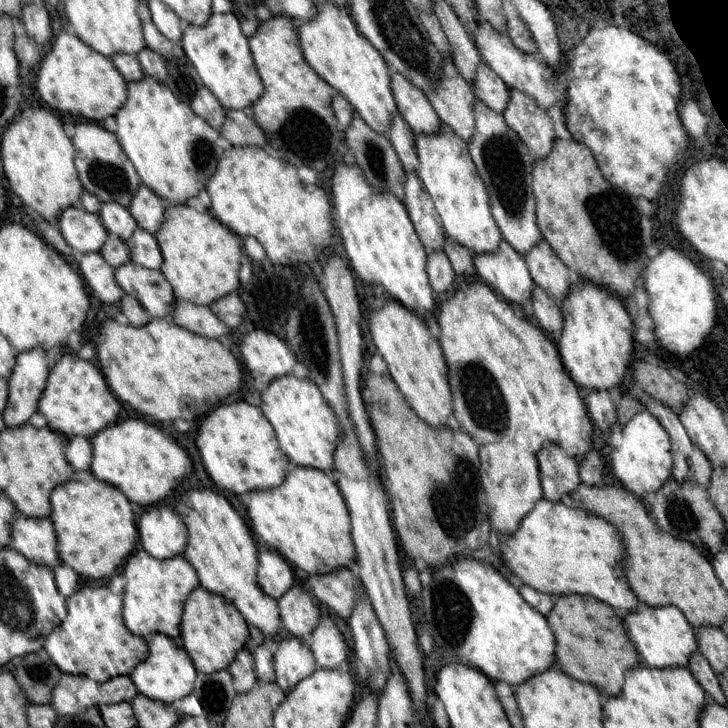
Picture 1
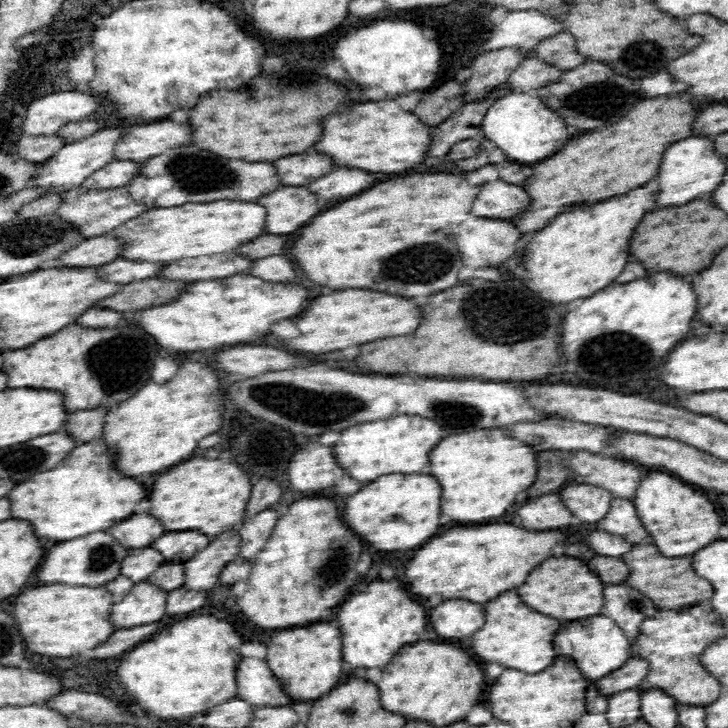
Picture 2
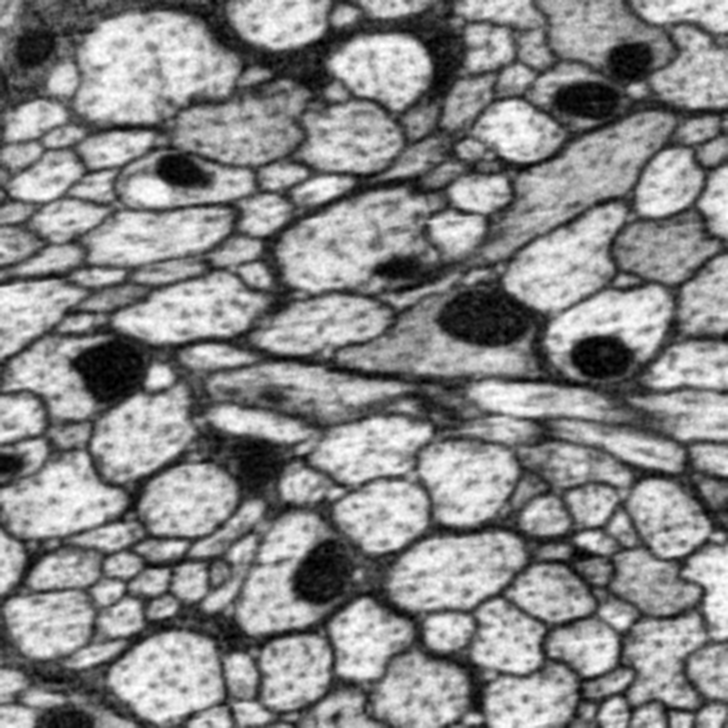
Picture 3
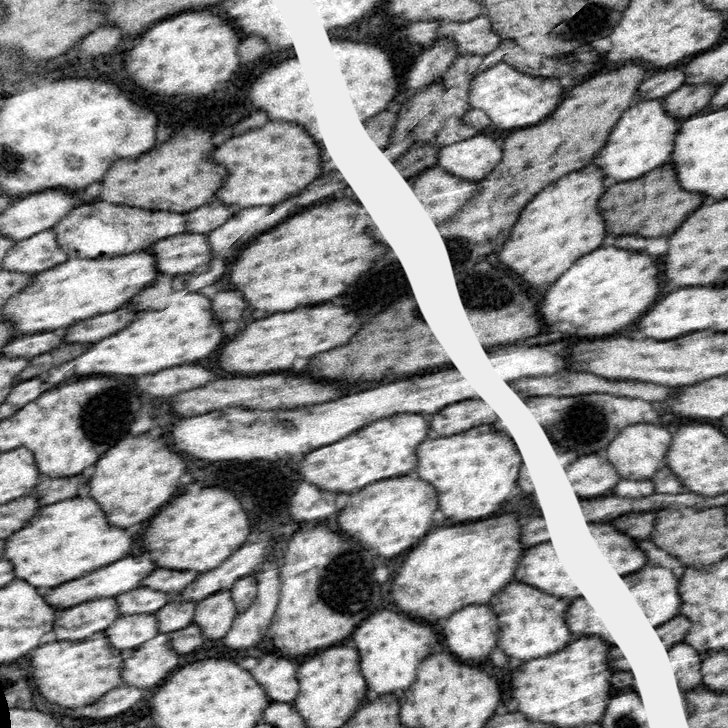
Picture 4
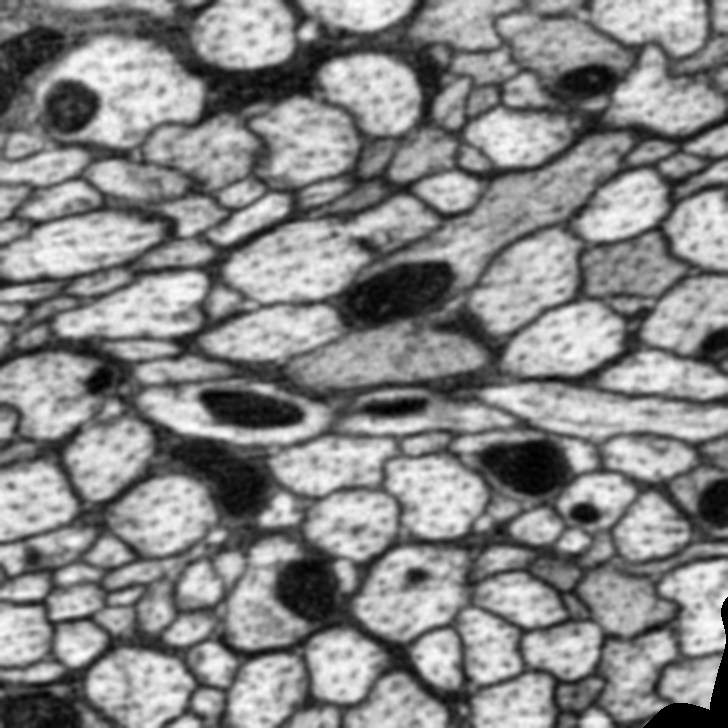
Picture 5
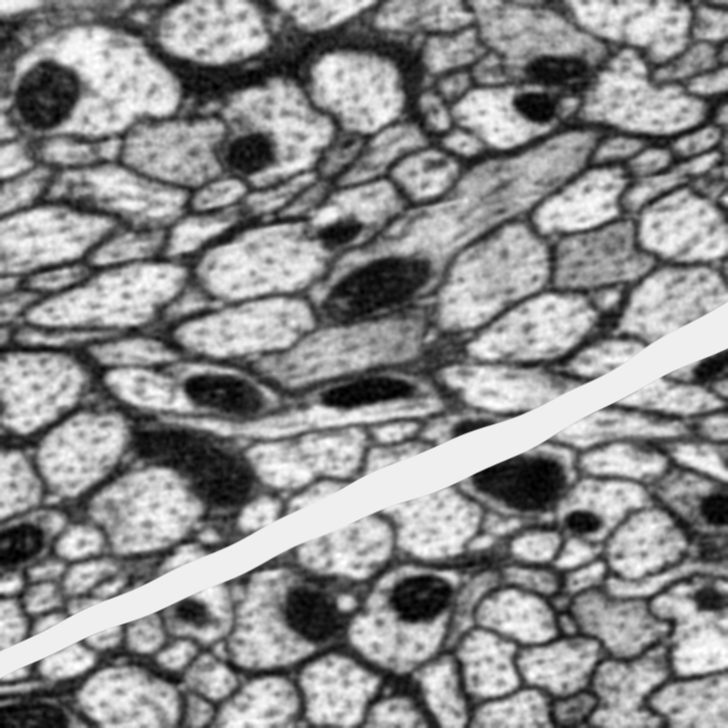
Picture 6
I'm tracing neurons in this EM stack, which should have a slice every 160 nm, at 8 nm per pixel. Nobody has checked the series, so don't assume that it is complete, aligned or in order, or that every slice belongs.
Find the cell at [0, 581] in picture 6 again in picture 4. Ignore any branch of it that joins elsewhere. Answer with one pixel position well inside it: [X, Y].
[81, 622]

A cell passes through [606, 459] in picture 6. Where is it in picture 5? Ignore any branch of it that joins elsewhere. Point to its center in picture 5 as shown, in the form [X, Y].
[655, 460]

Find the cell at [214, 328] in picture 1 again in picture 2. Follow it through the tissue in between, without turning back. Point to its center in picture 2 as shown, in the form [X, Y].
[256, 530]

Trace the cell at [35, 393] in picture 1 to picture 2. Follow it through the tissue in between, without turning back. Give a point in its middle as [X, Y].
[256, 685]

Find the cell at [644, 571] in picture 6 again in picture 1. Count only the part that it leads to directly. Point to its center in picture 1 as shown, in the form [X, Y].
[309, 721]

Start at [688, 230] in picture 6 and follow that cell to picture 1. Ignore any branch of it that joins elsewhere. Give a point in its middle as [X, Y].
[655, 719]

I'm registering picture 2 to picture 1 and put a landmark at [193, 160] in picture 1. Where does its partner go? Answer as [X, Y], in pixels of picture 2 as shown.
[120, 469]

